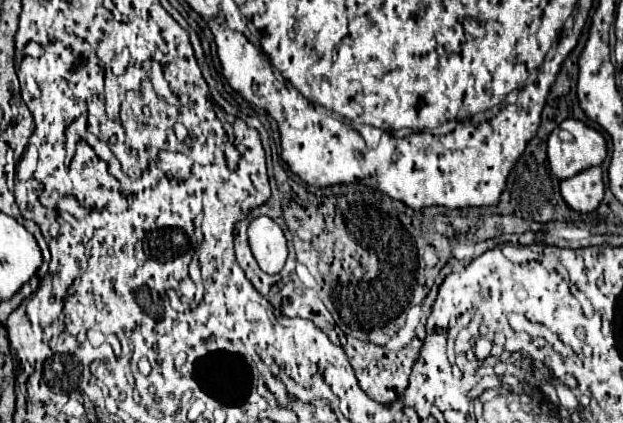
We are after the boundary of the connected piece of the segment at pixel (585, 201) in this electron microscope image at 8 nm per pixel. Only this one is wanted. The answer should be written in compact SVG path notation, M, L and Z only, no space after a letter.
M598 166L586 168L572 178L560 182L560 192L564 202L578 212L592 212L598 208L604 196L602 170Z

